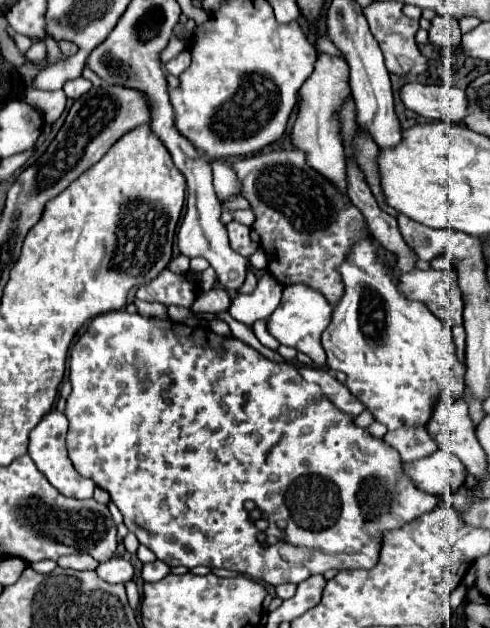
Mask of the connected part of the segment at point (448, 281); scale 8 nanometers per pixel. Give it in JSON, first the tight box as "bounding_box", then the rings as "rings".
{"bounding_box":[399,270,465,324],"rings":[[[413,270],[399,274],[399,288],[407,298],[427,304],[443,324],[463,324],[465,302],[455,270]]]}

